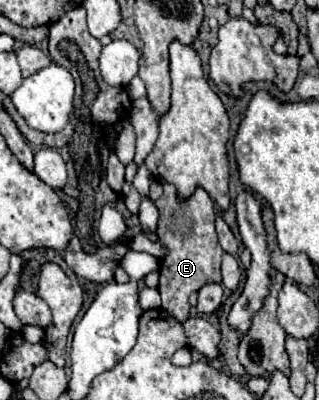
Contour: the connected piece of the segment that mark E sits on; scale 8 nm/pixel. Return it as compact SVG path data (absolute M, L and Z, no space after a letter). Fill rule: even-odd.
M164 182L162 186L164 186L164 194L154 202L160 212L156 236L158 236L158 244L162 244L168 252L160 260L158 292L162 296L162 308L170 312L176 320L184 322L190 312L188 296L192 292L198 292L204 284L222 282L220 264L224 251L219 245L215 229L217 206L202 188L198 188L188 202L178 202L176 188ZM210 202L212 202L212 220L210 220Z

